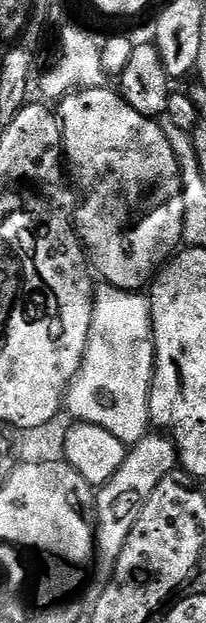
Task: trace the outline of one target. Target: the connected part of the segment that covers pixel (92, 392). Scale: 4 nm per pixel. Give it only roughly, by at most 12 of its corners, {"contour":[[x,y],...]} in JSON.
{"contour":[[101,284],[66,409],[125,447],[150,432],[147,296]]}

